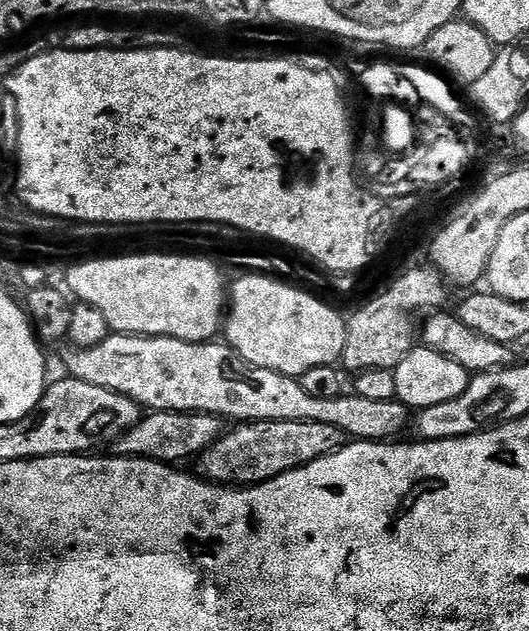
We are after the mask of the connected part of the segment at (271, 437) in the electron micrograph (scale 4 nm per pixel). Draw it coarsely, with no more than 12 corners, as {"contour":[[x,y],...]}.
{"contour":[[255,421],[200,454],[200,476],[252,487],[337,452],[339,427]]}

